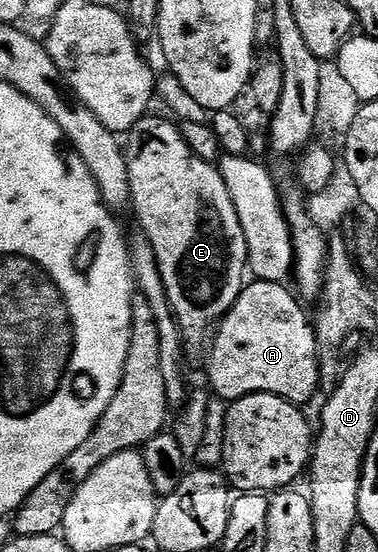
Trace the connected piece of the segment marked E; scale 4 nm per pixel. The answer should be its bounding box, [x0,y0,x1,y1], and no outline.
[126,116,248,331]

